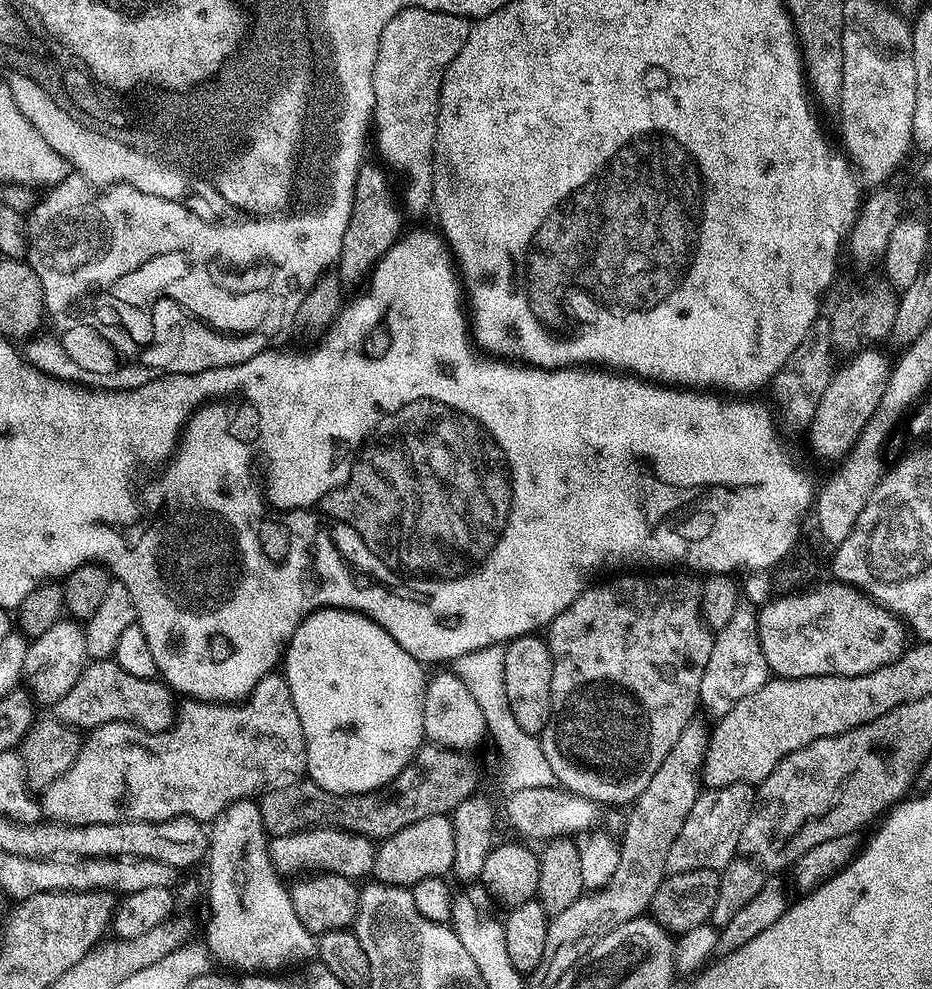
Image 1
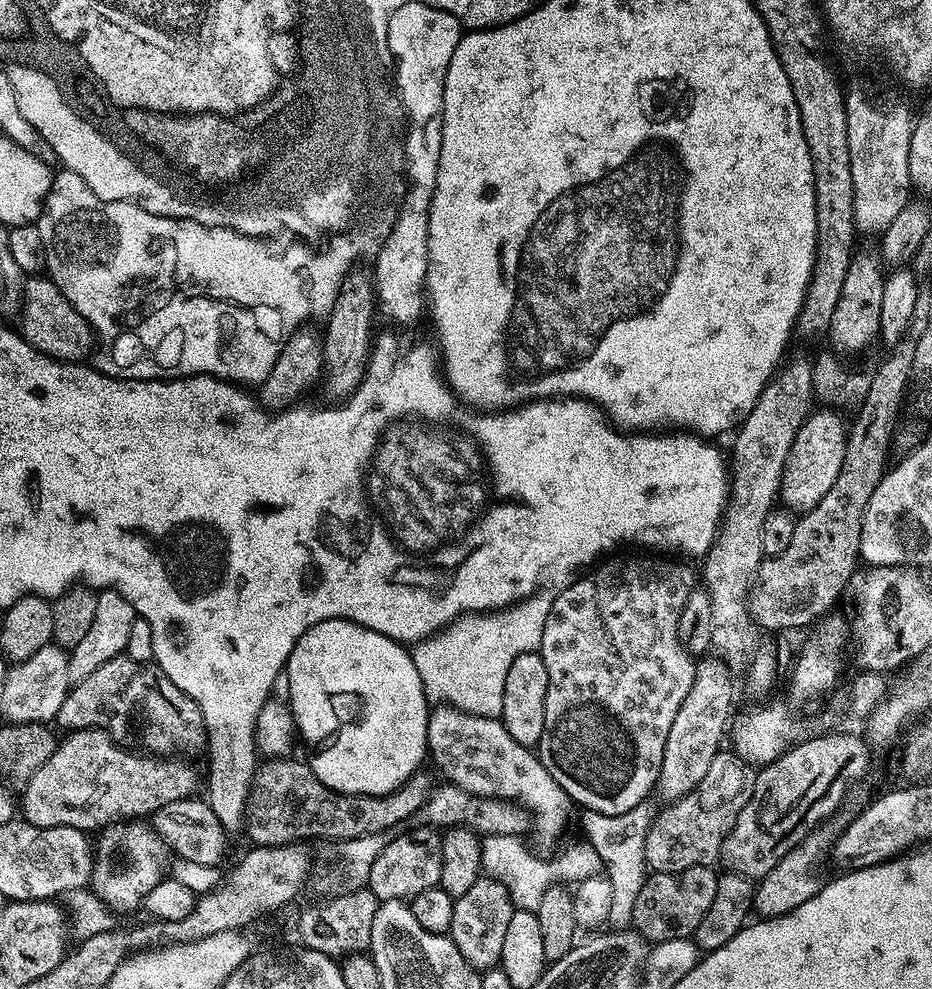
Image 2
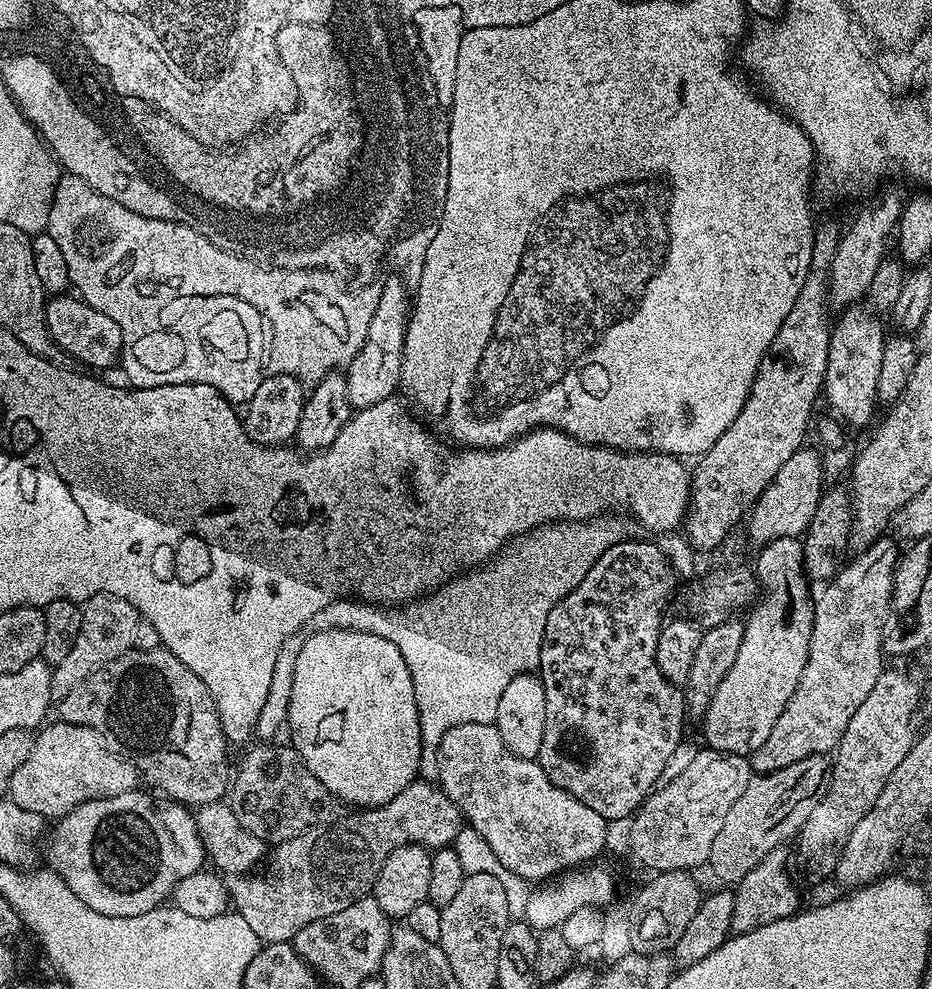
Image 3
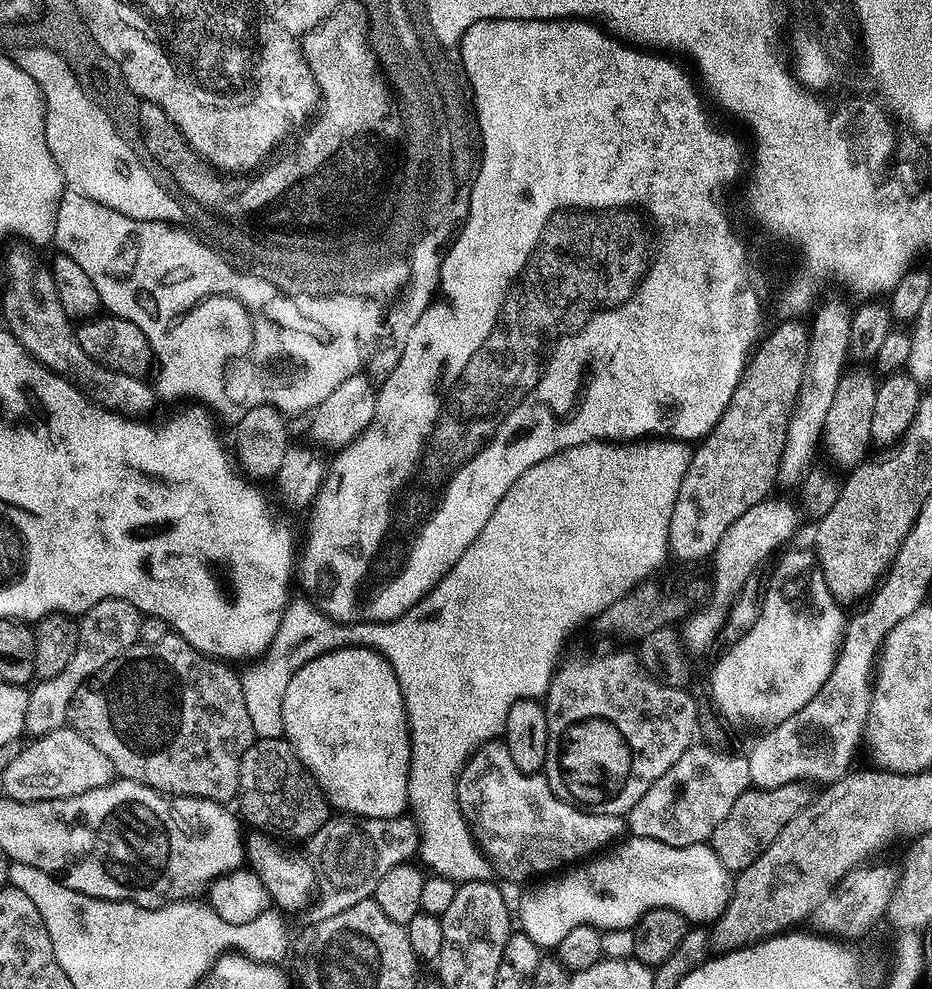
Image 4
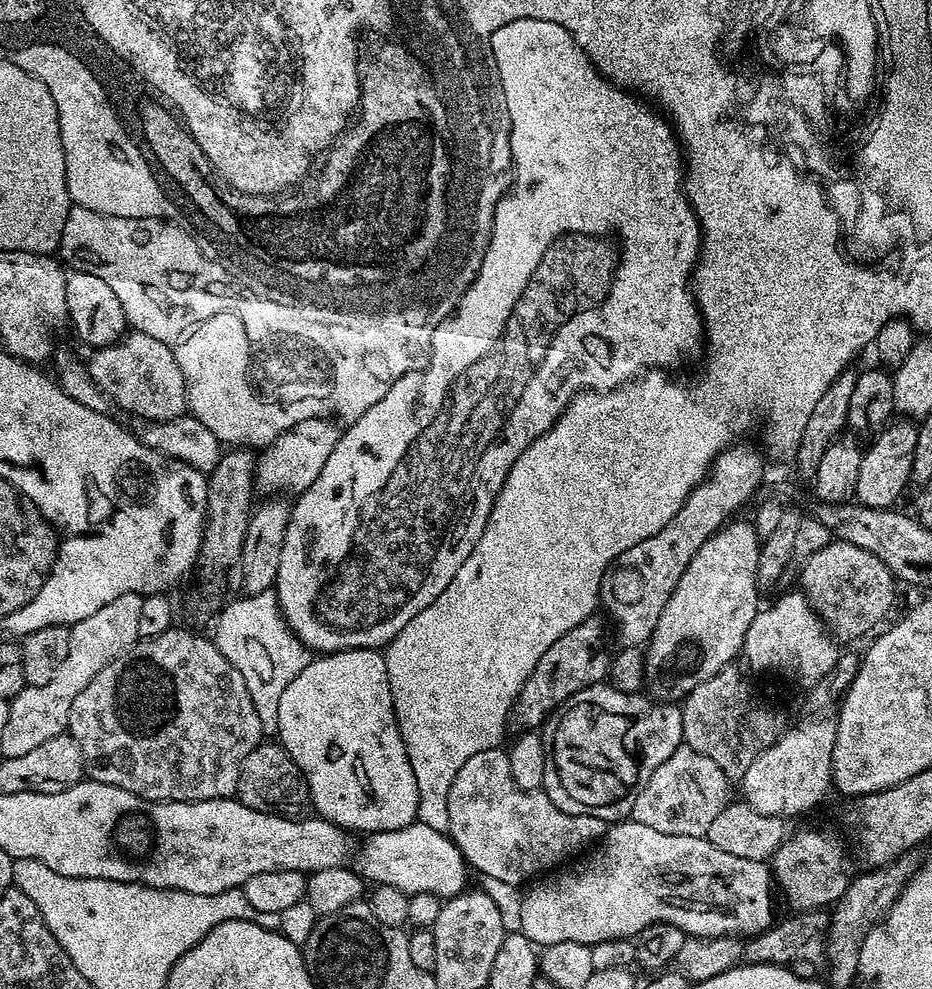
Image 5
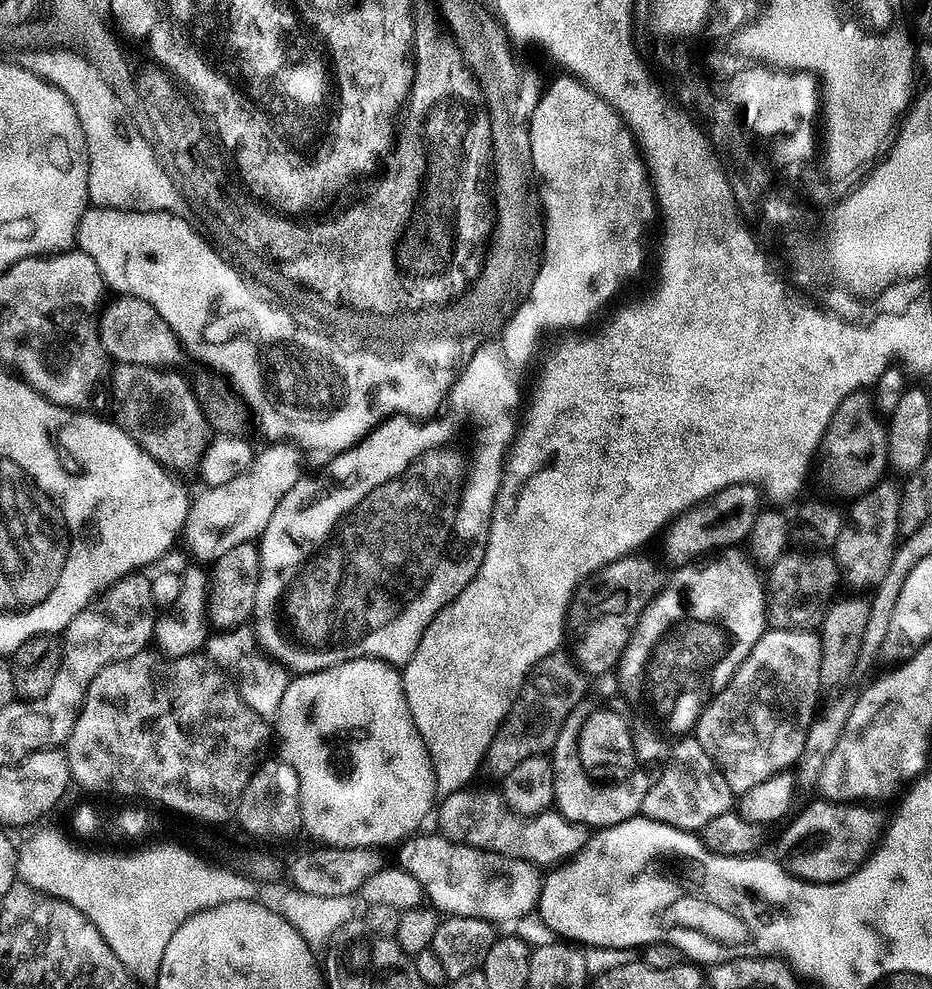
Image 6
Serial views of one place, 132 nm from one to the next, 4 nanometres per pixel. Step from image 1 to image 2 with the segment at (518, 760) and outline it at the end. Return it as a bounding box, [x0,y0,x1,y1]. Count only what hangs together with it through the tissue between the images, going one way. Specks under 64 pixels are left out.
[411,602,547,720]

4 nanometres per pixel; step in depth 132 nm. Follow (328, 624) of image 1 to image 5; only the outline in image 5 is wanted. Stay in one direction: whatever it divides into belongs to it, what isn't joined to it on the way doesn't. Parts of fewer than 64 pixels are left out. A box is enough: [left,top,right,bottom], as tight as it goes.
[276,648,418,834]

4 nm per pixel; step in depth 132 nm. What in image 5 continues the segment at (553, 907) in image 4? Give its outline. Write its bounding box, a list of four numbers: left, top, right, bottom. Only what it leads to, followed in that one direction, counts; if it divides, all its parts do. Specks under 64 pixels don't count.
[518,818,774,946]

